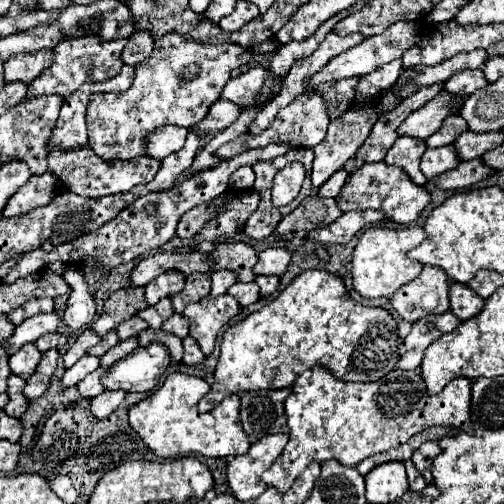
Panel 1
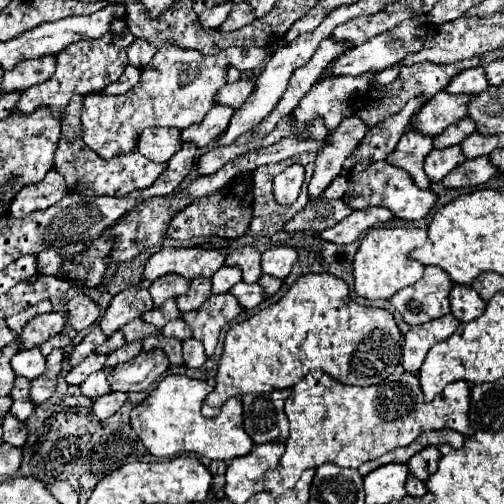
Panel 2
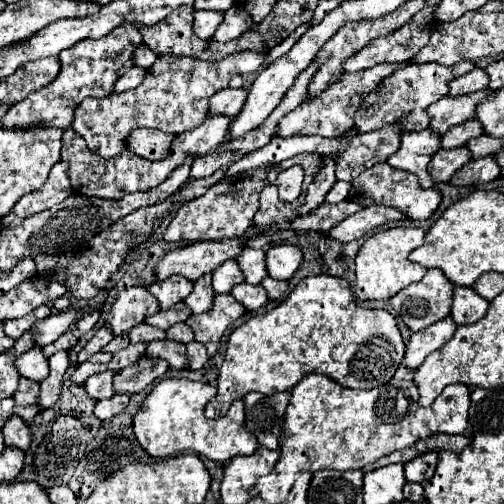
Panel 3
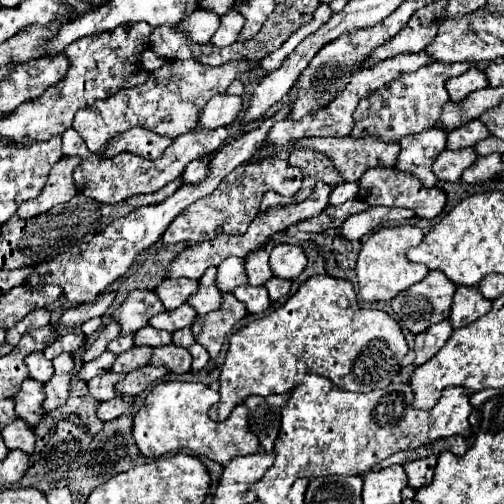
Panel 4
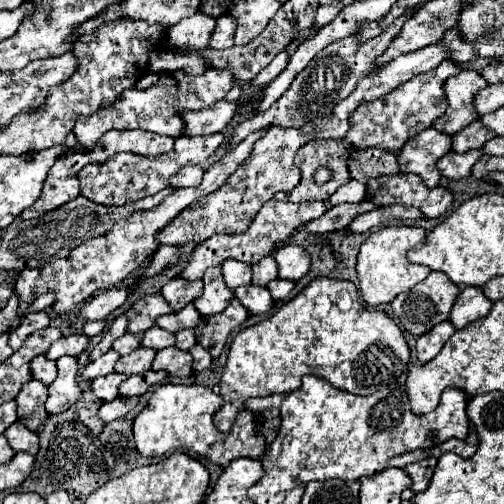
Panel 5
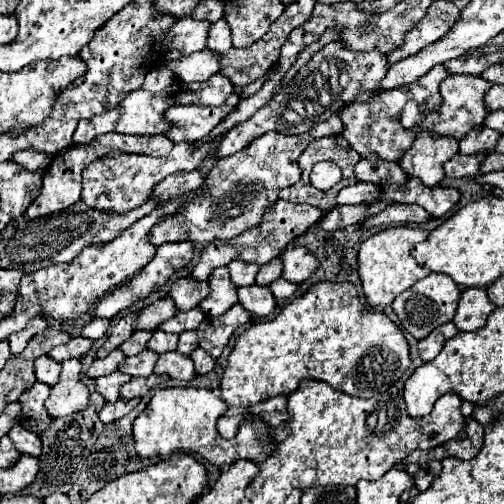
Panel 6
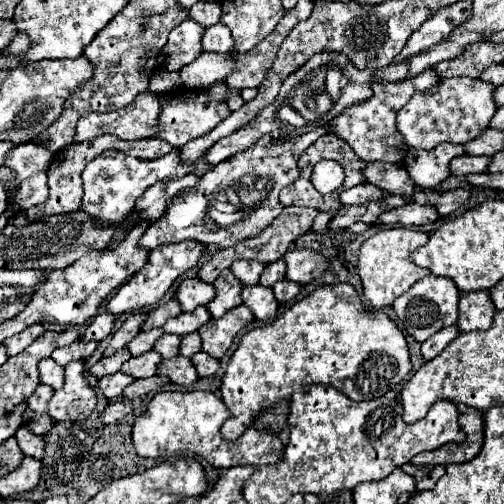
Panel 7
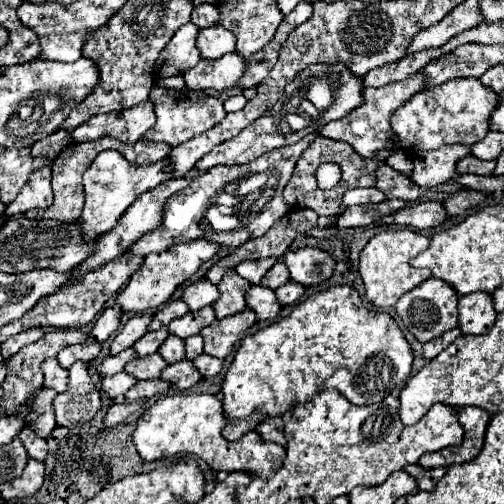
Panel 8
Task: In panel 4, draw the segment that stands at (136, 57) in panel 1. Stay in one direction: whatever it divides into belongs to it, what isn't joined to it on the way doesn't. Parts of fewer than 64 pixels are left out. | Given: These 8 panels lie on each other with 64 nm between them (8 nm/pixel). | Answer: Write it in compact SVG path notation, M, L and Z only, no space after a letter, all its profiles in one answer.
M146 50L146 52L144 52L144 56L142 56L142 66L144 66L144 70L152 72L152 70L160 68L162 64L164 64L164 58L156 56L152 50Z

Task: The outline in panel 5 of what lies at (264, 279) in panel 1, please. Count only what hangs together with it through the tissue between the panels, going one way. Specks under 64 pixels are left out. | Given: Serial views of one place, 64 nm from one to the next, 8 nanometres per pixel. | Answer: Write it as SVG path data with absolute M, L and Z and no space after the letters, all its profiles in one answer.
M276 278L276 280L272 280L266 288L270 290L270 294L272 294L274 300L284 300L284 298L290 294L290 290L294 288L294 282L290 282L290 280L282 280L282 278Z

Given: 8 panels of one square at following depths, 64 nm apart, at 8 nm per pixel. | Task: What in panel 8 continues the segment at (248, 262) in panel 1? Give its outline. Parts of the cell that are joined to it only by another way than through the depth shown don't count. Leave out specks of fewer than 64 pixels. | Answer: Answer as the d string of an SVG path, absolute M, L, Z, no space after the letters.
M278 260L268 272L266 272L266 276L262 278L262 286L266 286L266 288L272 288L272 290L276 290L280 284L284 284L284 282L288 282L290 280L290 272L288 272L288 268L286 268L286 264L282 262L282 260Z

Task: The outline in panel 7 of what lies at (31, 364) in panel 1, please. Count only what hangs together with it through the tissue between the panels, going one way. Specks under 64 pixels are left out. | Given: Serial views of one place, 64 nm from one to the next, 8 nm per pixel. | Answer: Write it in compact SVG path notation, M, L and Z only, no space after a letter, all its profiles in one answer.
M52 358L40 360L38 370L40 370L40 382L42 384L52 386L54 390L64 384L64 368L60 364L56 364Z

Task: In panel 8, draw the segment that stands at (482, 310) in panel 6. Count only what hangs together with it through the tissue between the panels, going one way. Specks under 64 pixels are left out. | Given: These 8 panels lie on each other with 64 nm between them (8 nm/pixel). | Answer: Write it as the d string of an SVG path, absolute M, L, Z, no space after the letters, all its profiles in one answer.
M474 292L458 300L458 326L464 334L486 334L496 320L492 296L488 292Z

